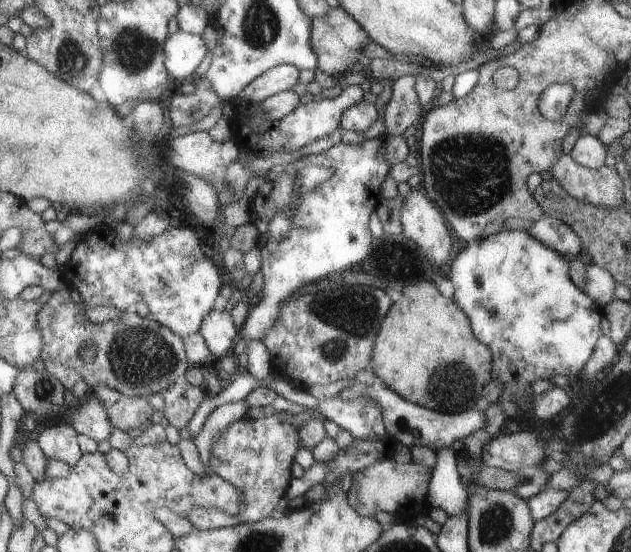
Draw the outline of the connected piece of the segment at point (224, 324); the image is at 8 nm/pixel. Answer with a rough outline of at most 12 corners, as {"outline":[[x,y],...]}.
{"outline":[[214,308],[200,332],[213,363],[240,337],[231,312]]}

